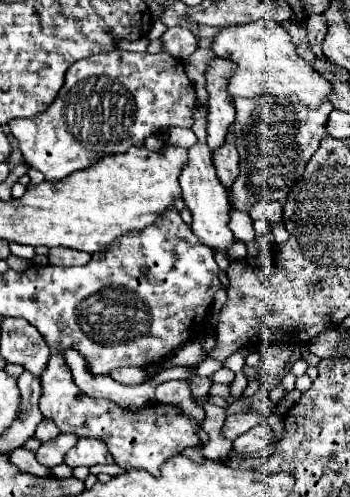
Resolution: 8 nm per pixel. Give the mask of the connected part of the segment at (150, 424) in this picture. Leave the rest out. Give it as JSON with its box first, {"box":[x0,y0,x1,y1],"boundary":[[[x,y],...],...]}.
{"box":[39,353,201,471],"boundary":[[[59,353],[49,359],[47,371],[41,375],[41,387],[43,395],[39,401],[39,409],[45,419],[51,419],[61,433],[101,439],[109,447],[115,463],[125,469],[159,471],[159,467],[173,455],[183,453],[187,447],[195,447],[197,443],[201,443],[197,435],[201,425],[177,405],[157,401],[155,405],[141,407],[139,411],[129,411],[113,401],[91,399],[83,395],[83,391],[75,387],[71,371],[65,367]]]}

